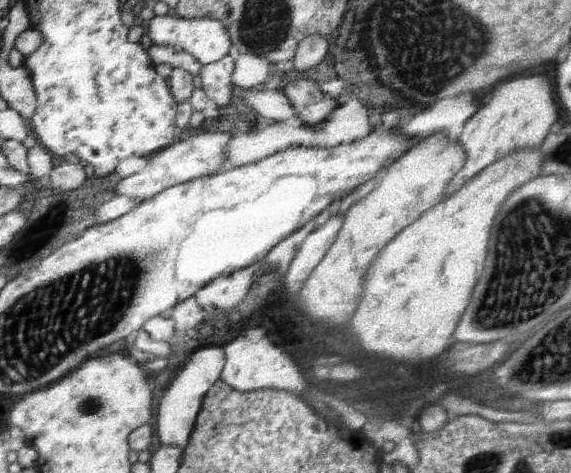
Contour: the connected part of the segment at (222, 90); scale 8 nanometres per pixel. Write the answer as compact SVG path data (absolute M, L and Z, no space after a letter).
M230 55L221 60L204 64L199 76L202 78L202 87L209 99L213 100L220 108L231 100L233 94L232 74L234 59Z

